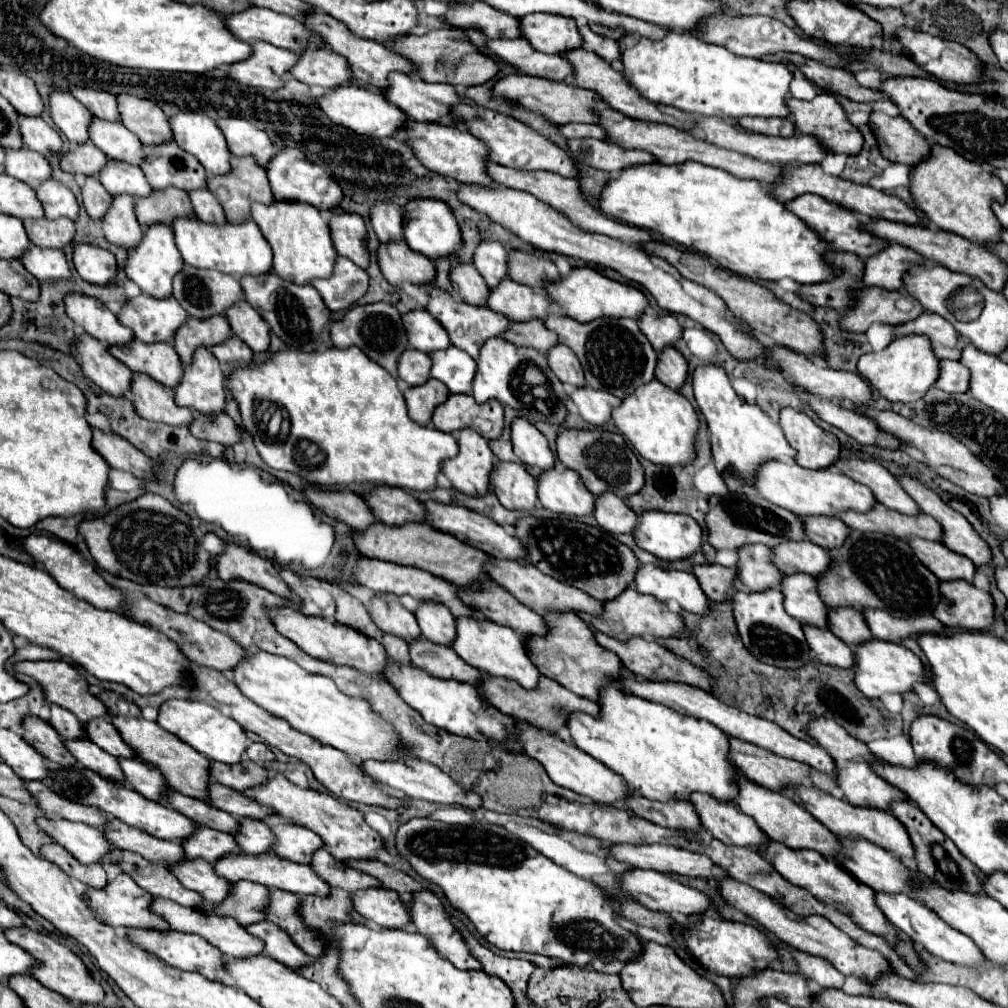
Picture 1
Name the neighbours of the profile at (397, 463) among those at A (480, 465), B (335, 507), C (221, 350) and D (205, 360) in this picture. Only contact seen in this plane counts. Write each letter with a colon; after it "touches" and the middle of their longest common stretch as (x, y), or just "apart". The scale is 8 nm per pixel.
A: touches (452, 457)
B: touches (340, 487)
C: touches (241, 366)
D: touches (225, 382)

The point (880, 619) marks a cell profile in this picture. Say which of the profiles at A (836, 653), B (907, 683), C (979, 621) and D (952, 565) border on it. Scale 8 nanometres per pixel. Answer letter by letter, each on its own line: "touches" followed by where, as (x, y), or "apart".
A: apart
B: touches (886, 641)
C: touches (939, 620)
D: apart

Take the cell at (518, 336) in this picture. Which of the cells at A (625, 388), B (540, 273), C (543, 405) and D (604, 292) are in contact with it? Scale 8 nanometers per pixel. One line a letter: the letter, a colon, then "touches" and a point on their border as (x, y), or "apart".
A: touches (551, 330)
B: apart
C: touches (523, 346)
D: apart

